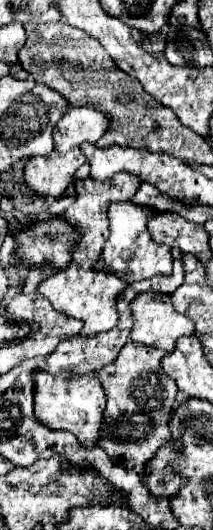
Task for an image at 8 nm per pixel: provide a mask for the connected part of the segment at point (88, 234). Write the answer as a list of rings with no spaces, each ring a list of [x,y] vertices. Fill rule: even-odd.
[[[126,171],[115,173],[110,179],[104,181],[96,181],[96,179],[80,179],[76,183],[76,203],[70,205],[64,213],[66,221],[70,221],[70,225],[76,225],[80,229],[80,243],[76,245],[76,251],[72,251],[72,263],[66,271],[52,275],[48,279],[44,279],[38,285],[38,291],[54,305],[54,309],[84,321],[82,327],[82,335],[84,337],[92,337],[98,335],[102,331],[108,331],[112,327],[116,327],[118,323],[118,313],[114,307],[114,299],[116,295],[126,287],[126,283],[122,279],[118,279],[116,275],[110,273],[96,273],[94,265],[100,259],[102,253],[102,245],[108,237],[108,219],[106,219],[106,209],[112,201],[122,201],[122,199],[130,199],[138,187],[142,185],[140,179],[136,179],[136,175],[130,175]]]

